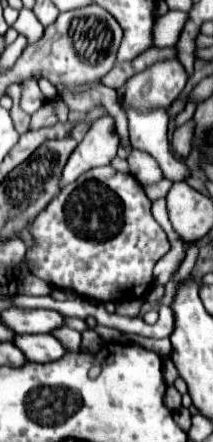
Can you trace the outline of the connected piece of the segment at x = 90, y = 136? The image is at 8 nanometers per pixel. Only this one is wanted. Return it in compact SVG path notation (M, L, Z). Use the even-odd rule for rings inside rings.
M106 115L98 119L96 123L92 123L86 137L80 141L80 145L70 155L62 171L60 187L76 181L82 173L86 173L92 167L110 165L110 161L116 155L116 149L118 149L118 135L116 135L110 115Z

